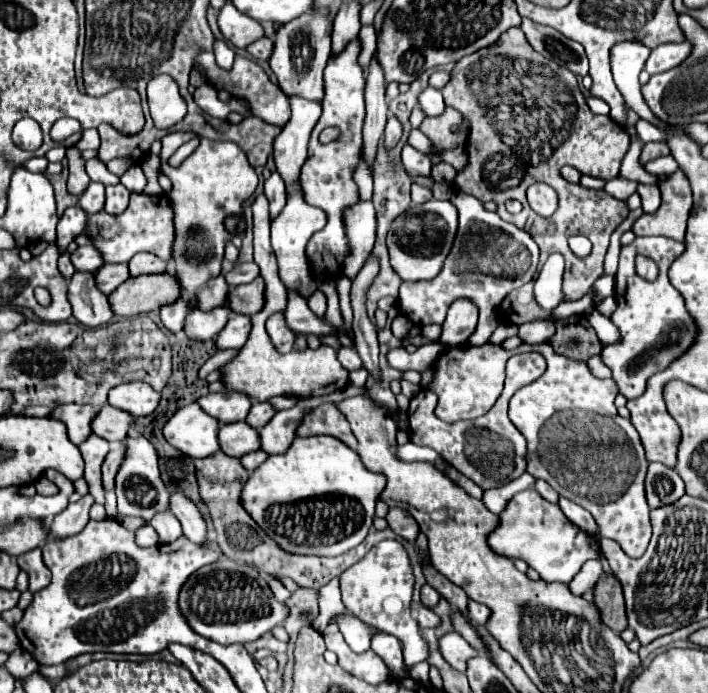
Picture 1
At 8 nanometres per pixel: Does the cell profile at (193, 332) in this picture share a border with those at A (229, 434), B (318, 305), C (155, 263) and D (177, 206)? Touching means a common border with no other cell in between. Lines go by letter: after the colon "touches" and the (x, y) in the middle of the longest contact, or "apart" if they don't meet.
A: apart
B: apart
C: apart
D: touches (184, 319)

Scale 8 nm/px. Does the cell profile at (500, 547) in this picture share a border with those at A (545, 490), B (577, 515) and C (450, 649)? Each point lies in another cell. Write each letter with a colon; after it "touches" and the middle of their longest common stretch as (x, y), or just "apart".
A: touches (543, 497)
B: touches (575, 524)
C: apart

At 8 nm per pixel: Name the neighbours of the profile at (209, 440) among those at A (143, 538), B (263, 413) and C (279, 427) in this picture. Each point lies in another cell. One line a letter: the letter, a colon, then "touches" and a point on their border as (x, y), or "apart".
A: apart
B: apart
C: apart

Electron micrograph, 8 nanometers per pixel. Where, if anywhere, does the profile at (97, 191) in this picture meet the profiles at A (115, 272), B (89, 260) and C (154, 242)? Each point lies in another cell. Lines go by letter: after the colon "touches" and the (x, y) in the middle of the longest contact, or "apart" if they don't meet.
A: apart
B: apart
C: touches (95, 212)

